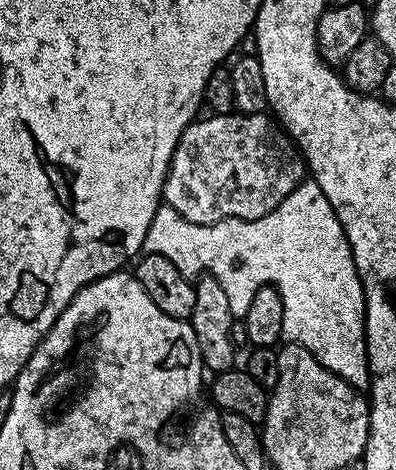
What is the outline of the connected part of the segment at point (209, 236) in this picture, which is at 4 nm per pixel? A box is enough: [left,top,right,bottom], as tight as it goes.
[143,182,369,388]

